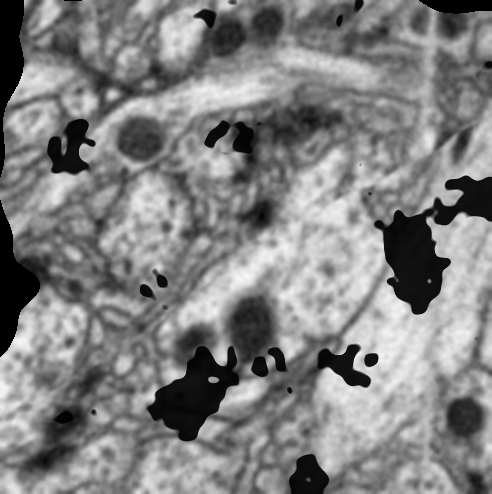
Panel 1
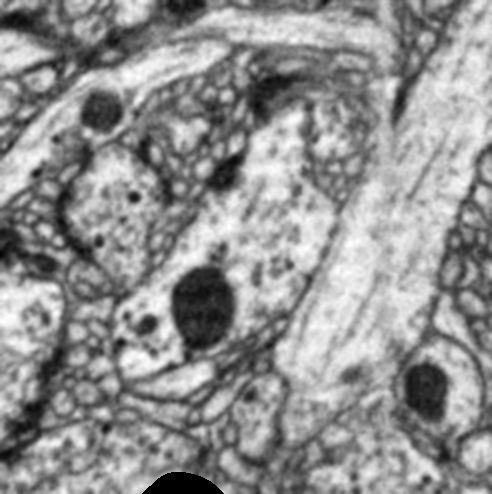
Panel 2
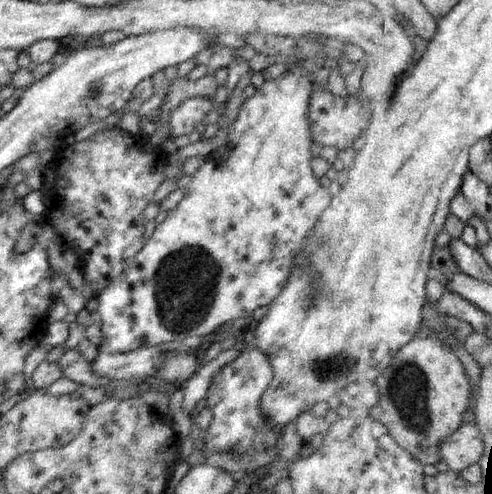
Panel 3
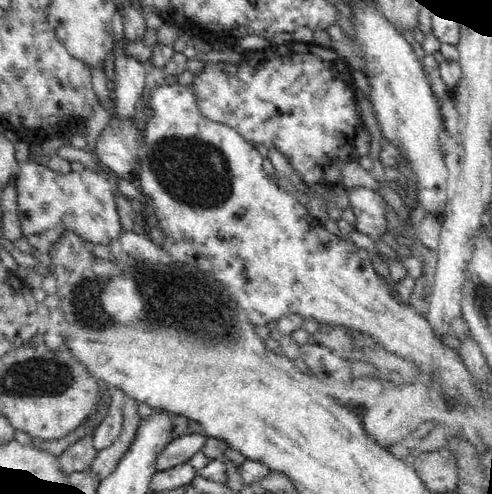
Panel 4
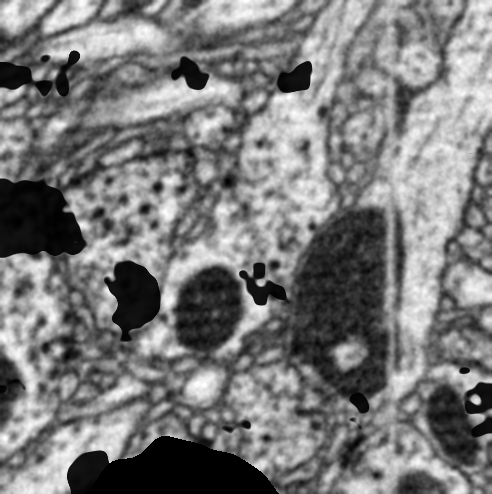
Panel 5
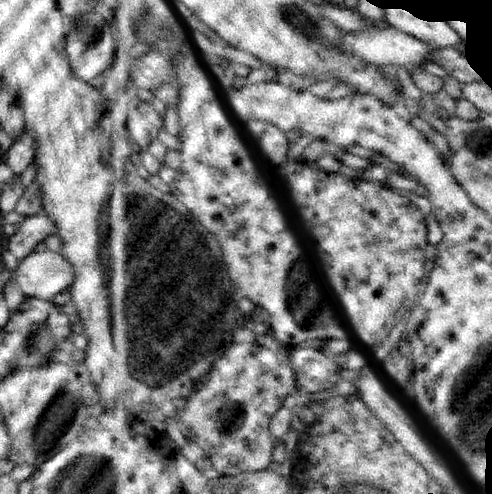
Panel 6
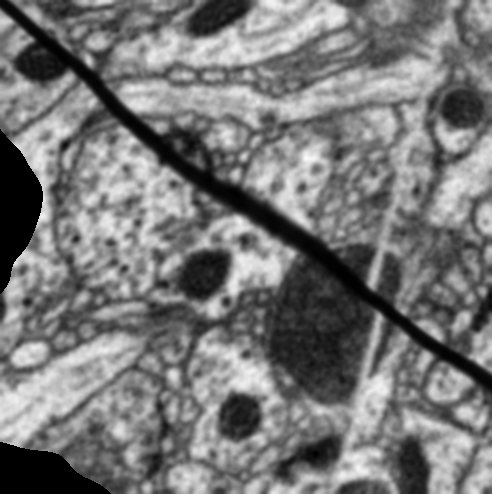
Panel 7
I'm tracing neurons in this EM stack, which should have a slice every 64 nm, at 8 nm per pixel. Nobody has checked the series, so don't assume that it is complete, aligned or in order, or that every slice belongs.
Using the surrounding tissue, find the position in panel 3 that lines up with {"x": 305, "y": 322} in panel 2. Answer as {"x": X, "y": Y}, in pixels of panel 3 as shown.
{"x": 288, "y": 310}

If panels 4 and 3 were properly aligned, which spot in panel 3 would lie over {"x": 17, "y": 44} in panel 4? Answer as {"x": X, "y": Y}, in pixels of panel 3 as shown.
{"x": 90, "y": 482}

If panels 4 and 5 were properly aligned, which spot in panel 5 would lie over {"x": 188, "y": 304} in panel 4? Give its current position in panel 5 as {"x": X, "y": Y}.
{"x": 339, "y": 281}

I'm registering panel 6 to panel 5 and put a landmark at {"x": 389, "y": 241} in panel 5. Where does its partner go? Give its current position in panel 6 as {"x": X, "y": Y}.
{"x": 118, "y": 232}

